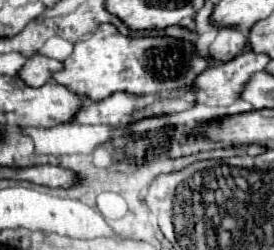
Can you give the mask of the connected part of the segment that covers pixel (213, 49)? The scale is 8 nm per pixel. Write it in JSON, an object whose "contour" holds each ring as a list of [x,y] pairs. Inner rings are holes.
{"contour":[[[219,28],[209,46],[209,56],[215,62],[229,62],[245,50],[245,34],[235,28]]]}

